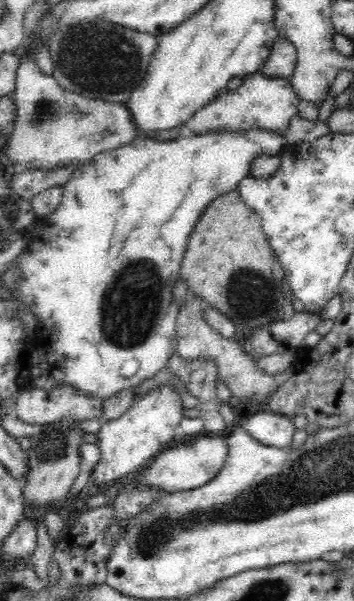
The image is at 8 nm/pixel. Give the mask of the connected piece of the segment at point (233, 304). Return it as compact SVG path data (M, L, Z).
M233 189L221 193L211 201L189 234L187 248L183 252L180 279L185 282L190 294L207 301L211 307L234 322L239 328L239 336L247 336L249 330L275 322L277 313L283 308L287 288L283 281L275 279L271 273L275 259L271 247L268 246L259 214L248 208L242 201L240 192Z

